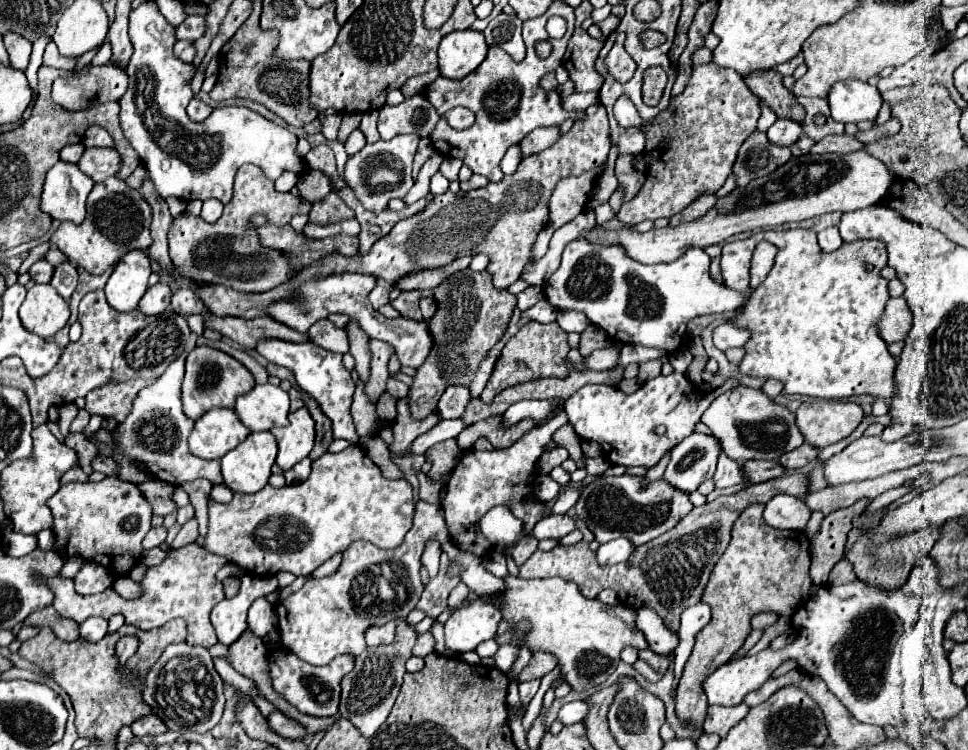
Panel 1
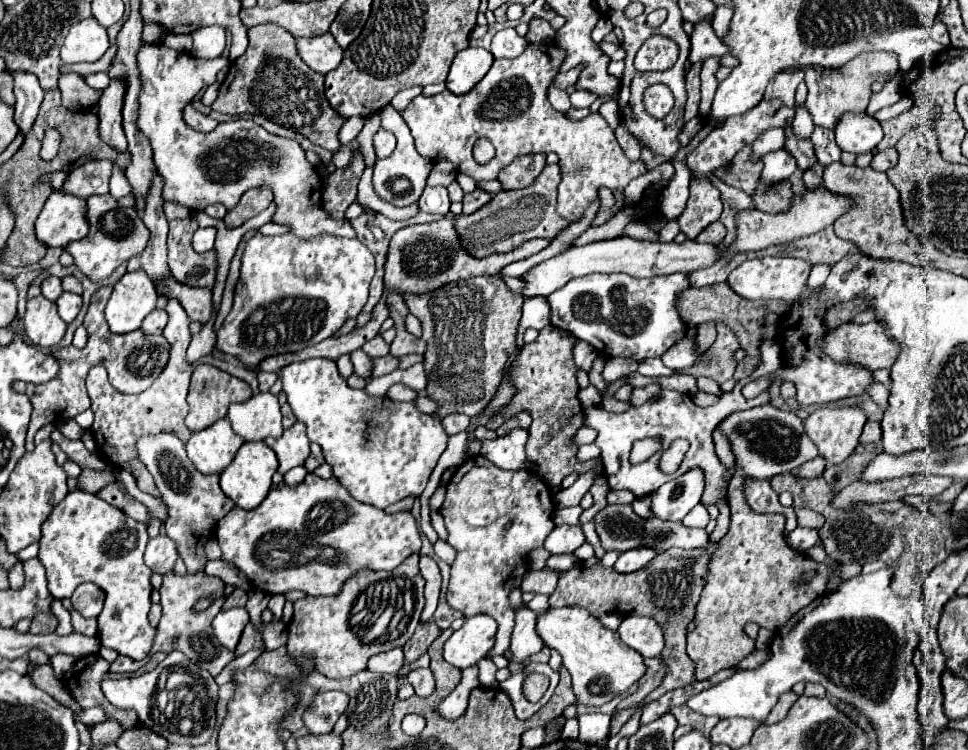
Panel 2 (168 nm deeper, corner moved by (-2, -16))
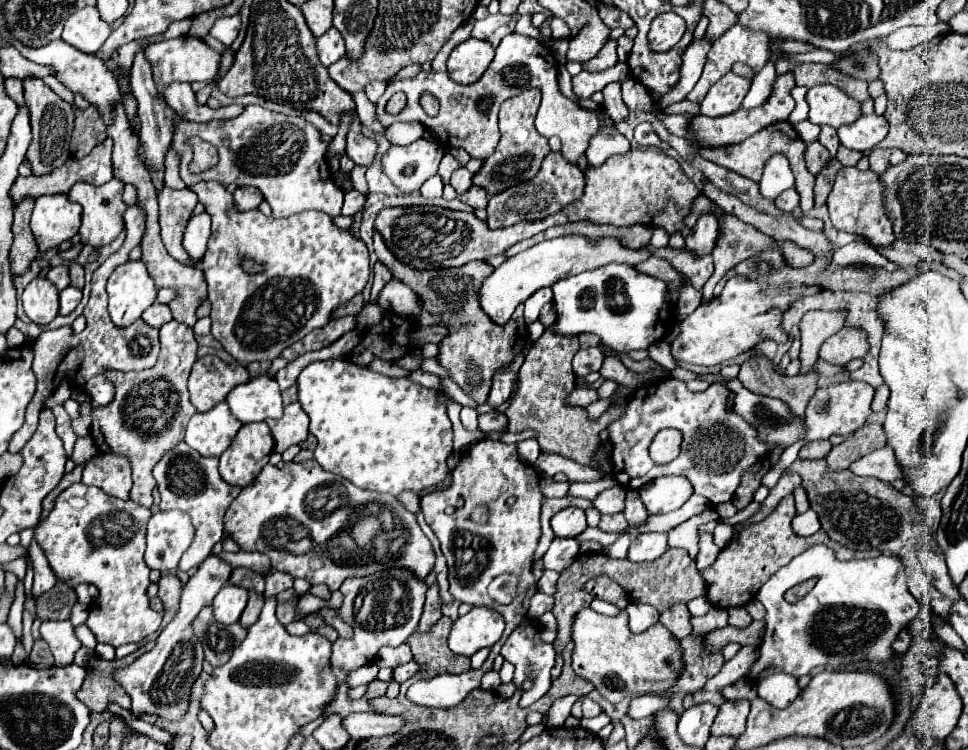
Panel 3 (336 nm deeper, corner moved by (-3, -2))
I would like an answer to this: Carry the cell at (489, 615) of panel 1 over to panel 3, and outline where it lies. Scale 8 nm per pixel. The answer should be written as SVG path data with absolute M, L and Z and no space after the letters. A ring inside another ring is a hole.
M487 606L471 608L471 612L453 622L449 648L455 654L473 656L479 648L491 648L501 638L503 628L505 622L497 610Z

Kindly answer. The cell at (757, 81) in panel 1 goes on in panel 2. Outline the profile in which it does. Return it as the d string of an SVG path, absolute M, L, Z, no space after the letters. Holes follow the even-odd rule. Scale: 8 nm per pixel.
M788 126L786 128L786 146L784 150L788 150L792 154L792 158L796 160L798 168L804 172L808 168L812 168L818 160L816 160L816 154L814 154L814 148L812 148L812 142L810 140L798 140L792 136L792 128Z

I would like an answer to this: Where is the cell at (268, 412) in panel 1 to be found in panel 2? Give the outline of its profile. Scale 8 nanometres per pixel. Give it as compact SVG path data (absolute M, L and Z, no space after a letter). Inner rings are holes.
M260 392L246 402L232 404L228 418L236 434L244 440L264 440L266 436L282 436L282 414L278 398L270 392Z

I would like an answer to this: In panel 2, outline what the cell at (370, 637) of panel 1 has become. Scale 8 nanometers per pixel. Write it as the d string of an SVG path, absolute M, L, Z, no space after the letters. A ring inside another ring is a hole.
M394 648L384 654L376 654L368 662L370 672L380 672L380 674L396 674L404 666L404 654L402 648Z

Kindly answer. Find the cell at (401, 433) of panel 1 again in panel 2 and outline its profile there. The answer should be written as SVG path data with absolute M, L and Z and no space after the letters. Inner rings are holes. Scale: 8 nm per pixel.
M310 358L304 362L288 364L278 374L288 396L288 404L296 418L308 426L310 442L316 442L322 448L326 464L332 466L332 476L360 502L372 504L380 510L386 506L414 496L418 498L428 484L428 478L446 450L448 434L442 428L442 422L434 416L422 414L414 402L394 402L388 396L368 396L366 390L356 390L346 384L340 376L336 364L326 358Z

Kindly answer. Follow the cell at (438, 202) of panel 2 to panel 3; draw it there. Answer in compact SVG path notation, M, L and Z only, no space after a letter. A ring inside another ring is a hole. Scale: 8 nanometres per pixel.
M439 174L427 178L427 182L421 186L419 192L423 198L441 198L443 196L443 178Z

